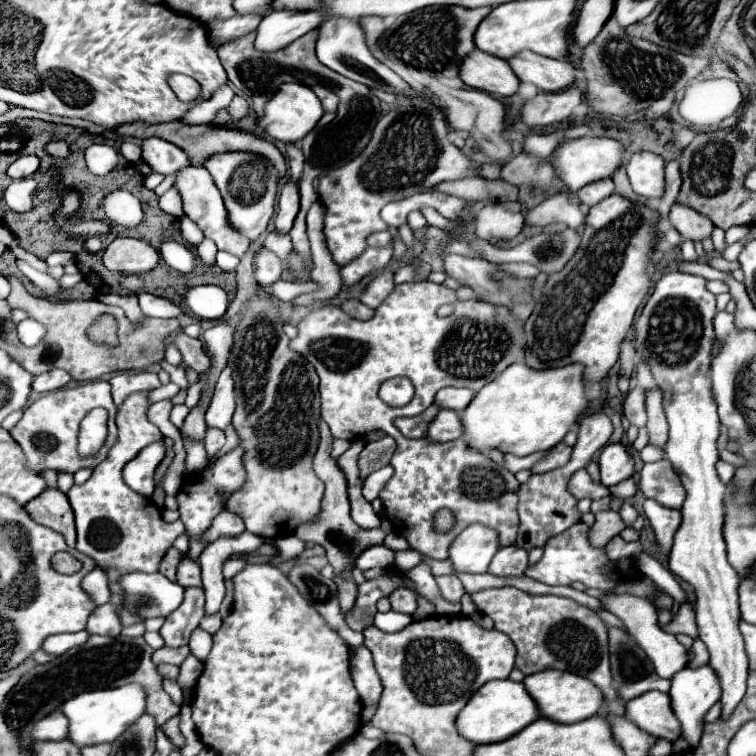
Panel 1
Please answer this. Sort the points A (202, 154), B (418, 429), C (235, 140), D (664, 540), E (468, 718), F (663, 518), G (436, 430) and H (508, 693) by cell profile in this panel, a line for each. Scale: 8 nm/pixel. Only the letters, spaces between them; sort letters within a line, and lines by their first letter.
A C
B
D F
E H
G

